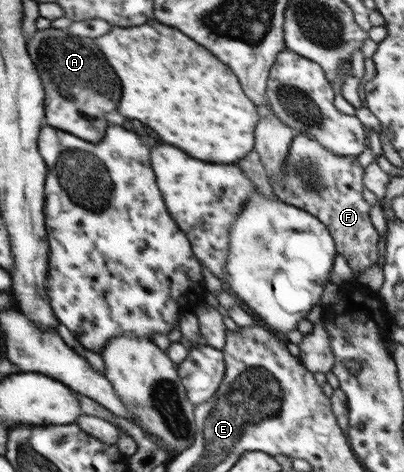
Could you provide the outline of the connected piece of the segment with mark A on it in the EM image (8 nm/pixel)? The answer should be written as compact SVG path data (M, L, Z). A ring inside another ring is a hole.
M53 27L46 30L38 30L34 34L34 38L27 42L27 53L34 61L34 66L38 71L42 84L45 90L45 120L46 124L53 126L54 128L64 130L85 140L92 144L98 144L102 138L104 138L104 132L106 132L106 118L102 114L84 114L82 110L78 110L78 100L76 100L76 94L80 94L78 98L86 98L84 94L92 94L90 98L94 98L96 94L100 94L102 98L108 100L108 112L114 112L118 108L118 102L120 102L120 94L122 94L122 86L120 86L120 80L118 76L114 74L114 70L106 64L106 58L104 58L103 52L100 52L98 46L92 42L92 39L87 37L78 37L68 34L70 30L56 30ZM86 86L92 88L92 92L86 90Z

